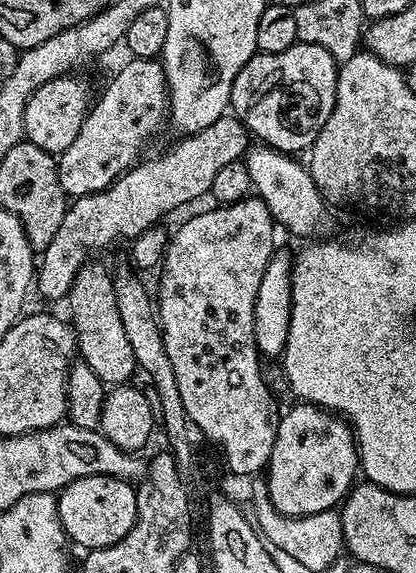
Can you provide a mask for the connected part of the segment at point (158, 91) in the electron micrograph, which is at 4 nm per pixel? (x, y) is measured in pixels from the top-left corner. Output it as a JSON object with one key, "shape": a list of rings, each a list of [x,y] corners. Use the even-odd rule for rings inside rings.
{"shape":[[[137,57],[135,59],[128,59],[128,62],[113,75],[112,78],[108,81],[108,86],[104,89],[104,94],[100,98],[95,98],[94,104],[89,108],[88,115],[85,117],[84,122],[82,123],[82,131],[78,131],[78,139],[74,139],[74,143],[70,143],[70,147],[66,147],[64,153],[59,154],[58,157],[58,168],[60,171],[60,182],[62,183],[62,191],[69,198],[75,199],[77,197],[85,197],[91,193],[100,193],[103,189],[108,188],[116,178],[122,176],[123,173],[128,172],[133,165],[137,164],[140,152],[144,149],[144,144],[155,135],[156,132],[160,129],[160,124],[165,124],[166,114],[168,112],[168,86],[164,78],[164,67],[159,60],[149,59],[147,57]]]}

